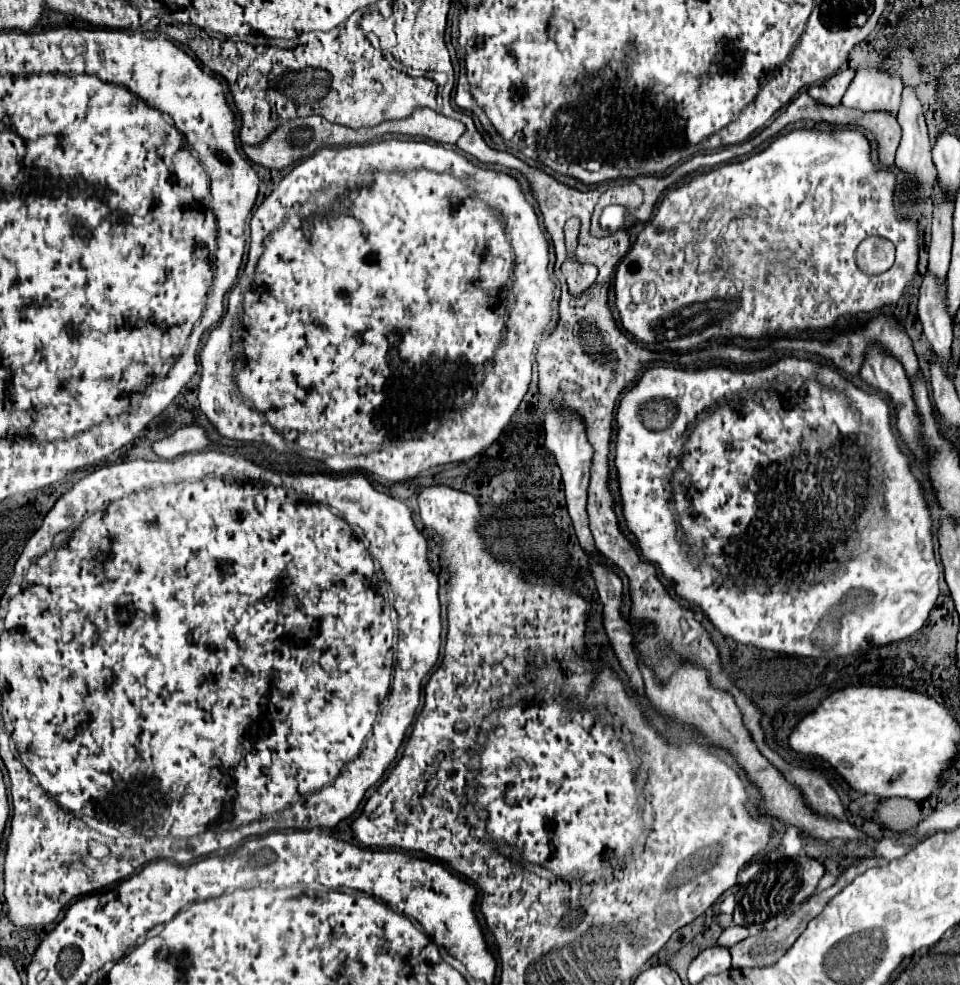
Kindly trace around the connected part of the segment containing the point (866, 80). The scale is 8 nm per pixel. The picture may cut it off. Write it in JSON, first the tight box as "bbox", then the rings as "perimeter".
{"bbox":[841,63,901,115],"perimeter":[[[875,63],[857,71],[841,105],[859,111],[883,111],[897,115],[901,105],[901,91],[901,77],[891,77],[883,63]]]}

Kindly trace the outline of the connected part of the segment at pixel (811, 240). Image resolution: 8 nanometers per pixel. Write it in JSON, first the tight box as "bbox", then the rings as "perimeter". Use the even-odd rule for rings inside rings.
{"bbox":[615,129,917,351],"perimeter":[[[835,129],[831,133],[825,131],[791,131],[787,135],[777,137],[767,149],[761,153],[751,155],[745,161],[739,163],[727,163],[721,165],[709,173],[694,173],[687,181],[671,188],[665,193],[665,198],[659,202],[657,215],[645,225],[645,229],[637,235],[635,245],[631,251],[621,259],[615,275],[615,297],[617,297],[617,309],[621,315],[623,327],[635,335],[639,341],[647,345],[659,343],[661,347],[673,349],[673,351],[691,351],[705,347],[711,339],[729,339],[729,337],[751,337],[757,339],[763,335],[787,335],[789,329],[823,329],[831,327],[835,321],[845,321],[845,317],[857,315],[857,313],[871,313],[885,305],[893,305],[899,301],[899,297],[905,291],[905,285],[913,279],[917,271],[917,221],[911,217],[895,215],[895,185],[897,179],[889,171],[877,171],[871,163],[871,147],[869,141],[863,137],[857,129]],[[865,237],[885,237],[889,239],[897,249],[897,259],[893,267],[881,275],[867,275],[863,273],[855,263],[855,249]]]}

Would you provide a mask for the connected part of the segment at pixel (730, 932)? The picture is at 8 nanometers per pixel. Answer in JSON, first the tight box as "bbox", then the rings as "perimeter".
{"bbox":[719,925,749,947],"perimeter":[[[733,925],[733,927],[727,927],[723,933],[721,933],[721,937],[719,937],[719,945],[721,947],[731,947],[731,945],[735,945],[737,941],[743,941],[745,937],[749,937],[749,931],[745,929],[745,927],[737,927],[737,925]]]}

